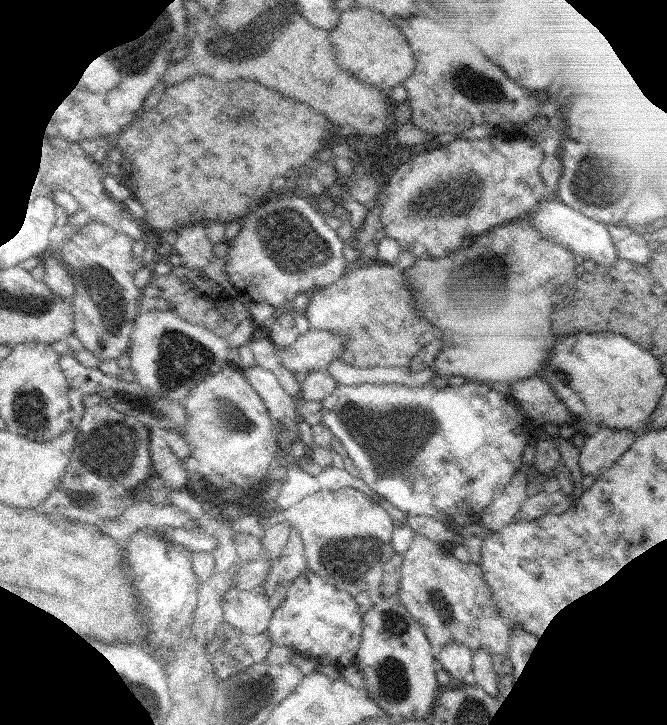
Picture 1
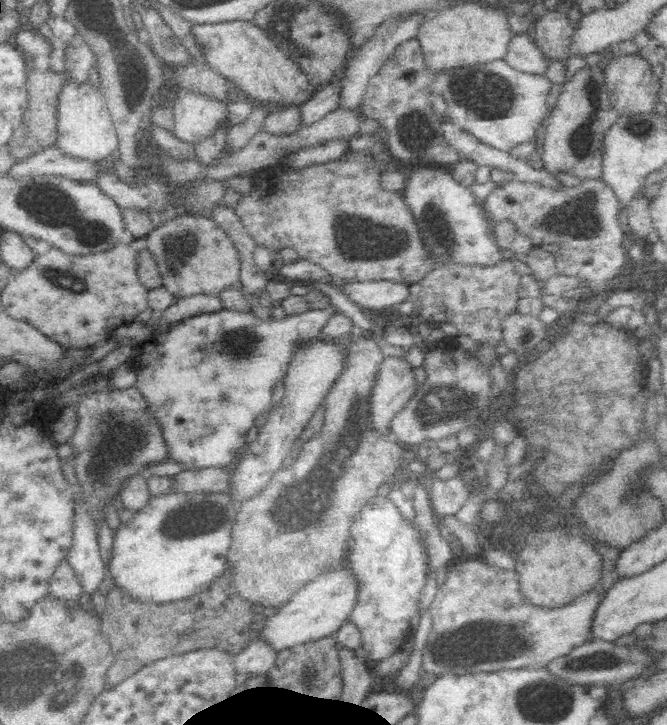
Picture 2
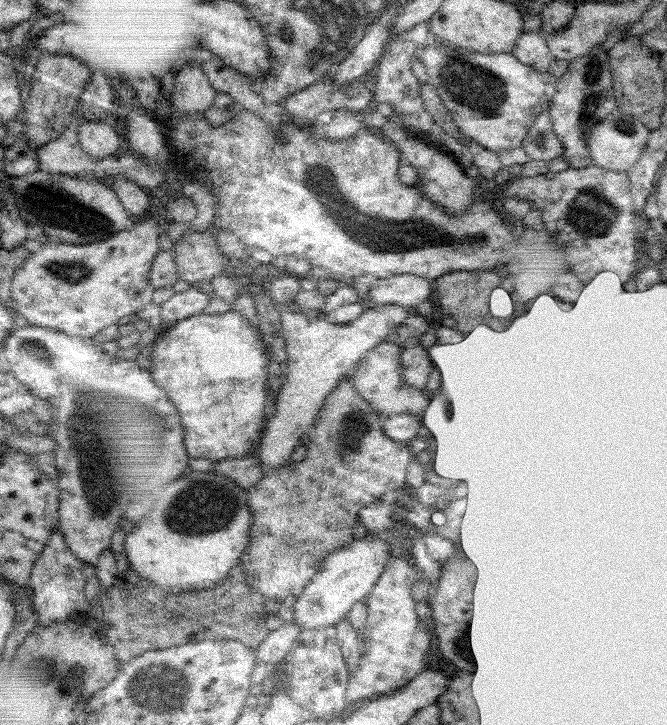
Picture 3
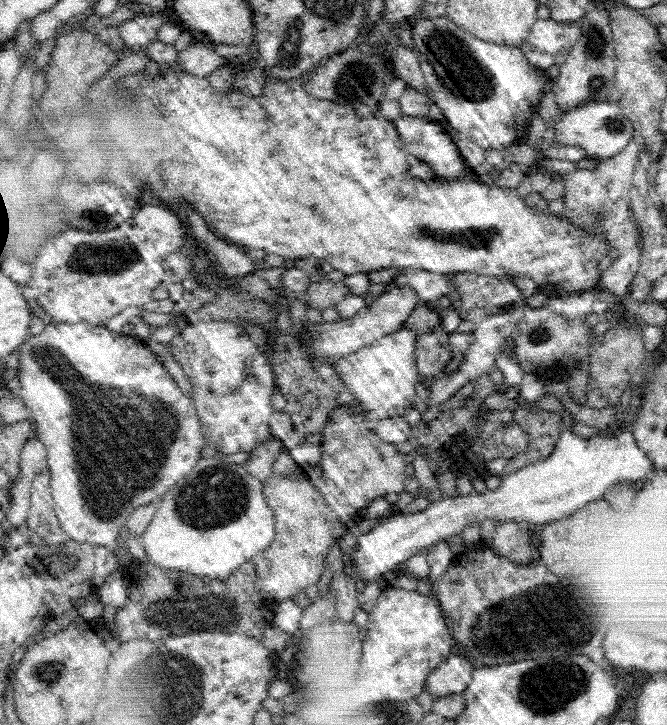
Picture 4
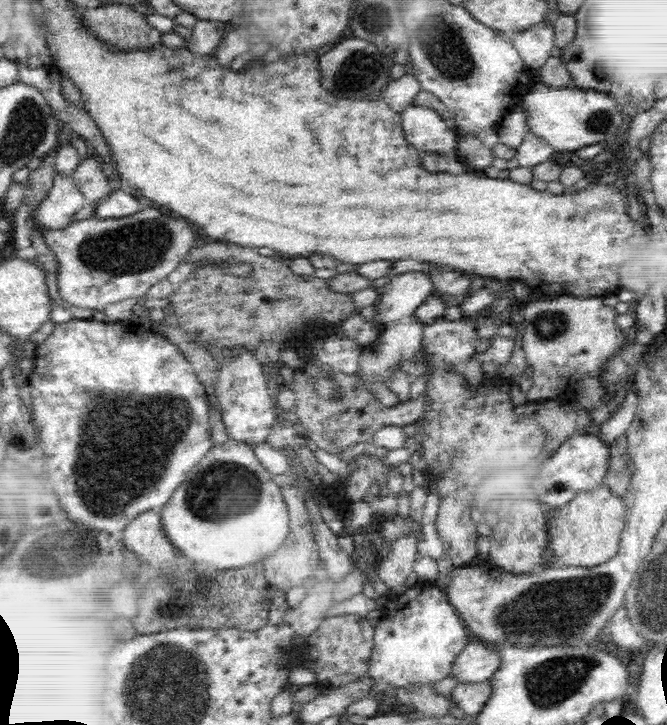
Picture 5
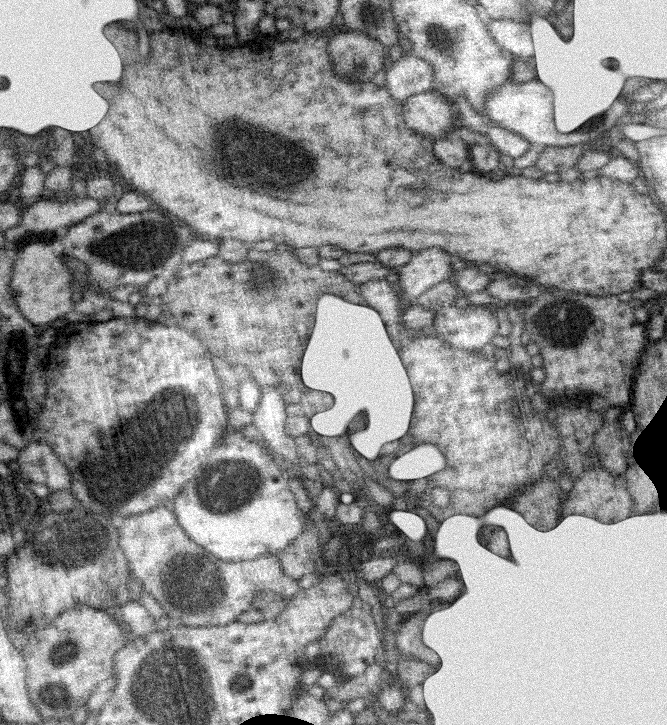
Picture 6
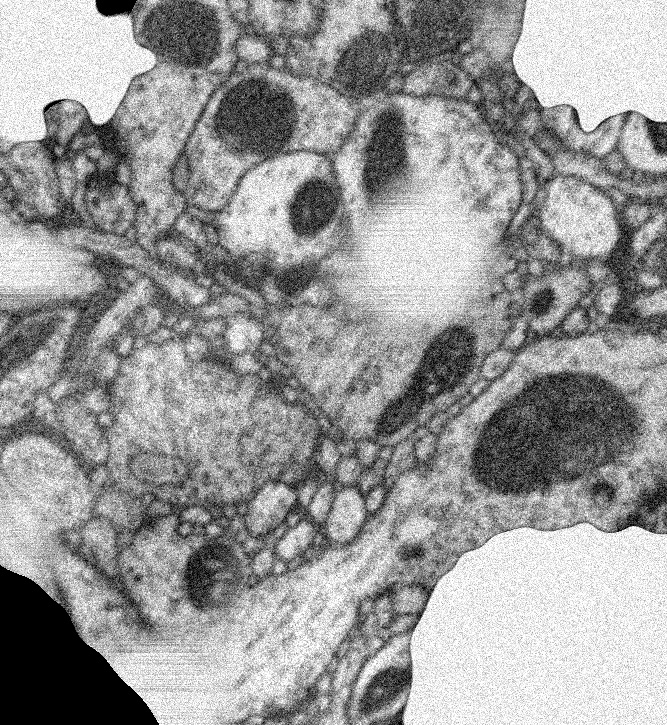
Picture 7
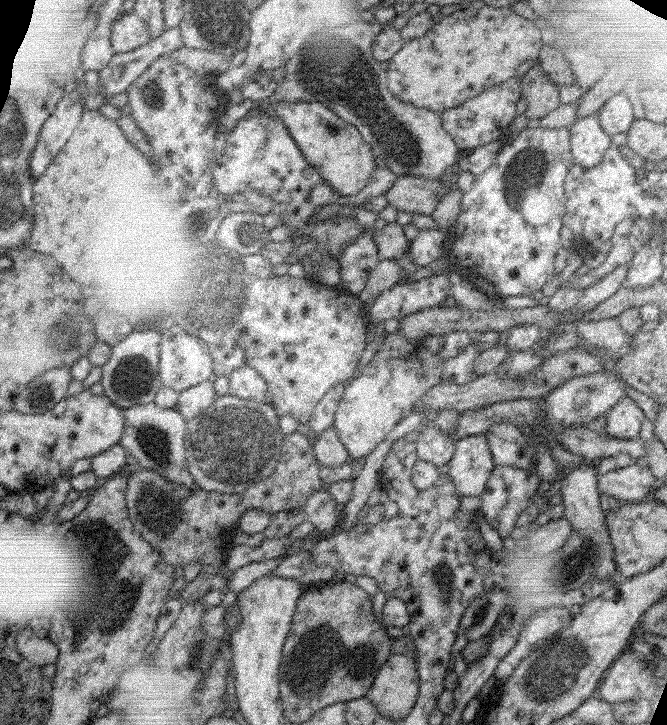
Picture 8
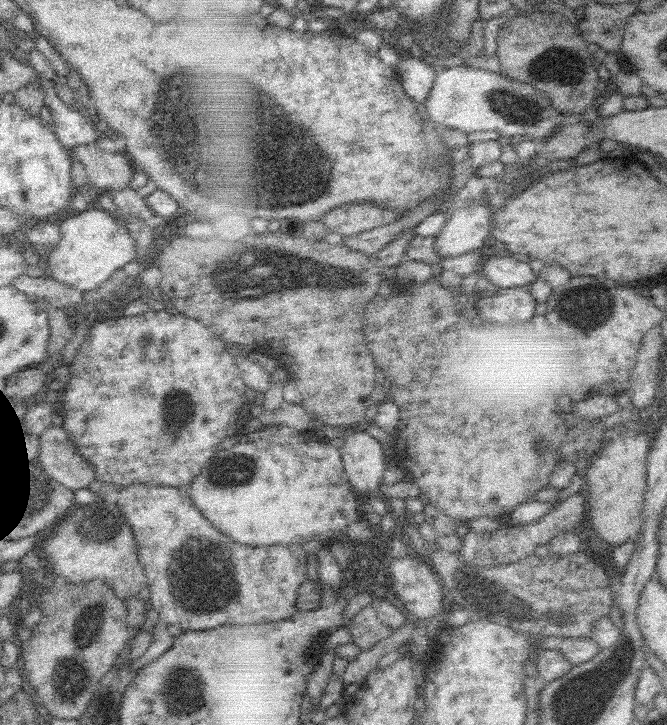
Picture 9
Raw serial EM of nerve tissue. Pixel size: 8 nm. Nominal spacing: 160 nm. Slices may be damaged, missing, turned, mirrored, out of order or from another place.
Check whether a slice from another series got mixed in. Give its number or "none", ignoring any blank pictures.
8

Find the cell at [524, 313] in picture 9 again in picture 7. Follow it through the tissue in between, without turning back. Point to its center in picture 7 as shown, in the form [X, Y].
[268, 507]

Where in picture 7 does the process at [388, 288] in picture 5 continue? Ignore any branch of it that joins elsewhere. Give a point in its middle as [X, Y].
[346, 518]

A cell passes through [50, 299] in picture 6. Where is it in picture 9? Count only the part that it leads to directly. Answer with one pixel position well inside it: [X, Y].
[91, 247]

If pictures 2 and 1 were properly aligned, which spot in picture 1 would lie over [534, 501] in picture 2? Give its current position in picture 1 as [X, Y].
[313, 120]

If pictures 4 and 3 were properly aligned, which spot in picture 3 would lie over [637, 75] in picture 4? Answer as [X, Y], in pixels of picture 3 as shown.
[637, 75]

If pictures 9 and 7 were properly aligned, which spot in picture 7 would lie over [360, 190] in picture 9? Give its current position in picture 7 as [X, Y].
[448, 494]

